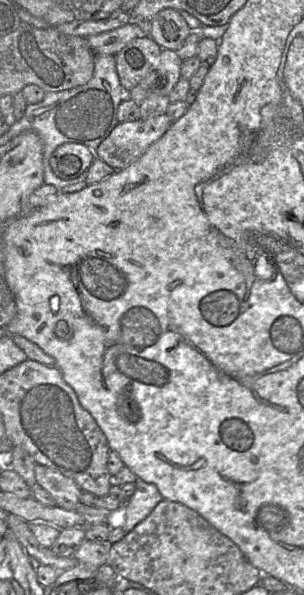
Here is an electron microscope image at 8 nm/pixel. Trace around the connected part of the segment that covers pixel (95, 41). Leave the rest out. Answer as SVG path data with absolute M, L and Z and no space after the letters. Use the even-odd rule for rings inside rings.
M135 23L86 38L96 55L116 55L135 38L147 37Z

